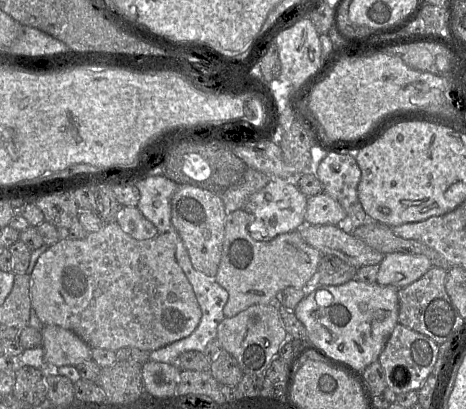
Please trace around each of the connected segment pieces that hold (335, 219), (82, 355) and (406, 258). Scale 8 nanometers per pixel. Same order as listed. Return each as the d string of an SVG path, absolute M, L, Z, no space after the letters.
M322 192L308 197L305 211L306 225L344 225L348 222L348 214L341 204Z
M47 325L42 328L41 333L46 366L76 366L92 359L91 347L73 331Z
M389 253L379 264L376 283L401 289L421 278L432 266L424 255Z

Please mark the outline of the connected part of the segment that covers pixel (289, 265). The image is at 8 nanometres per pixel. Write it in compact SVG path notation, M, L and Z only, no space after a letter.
M238 209L226 215L221 260L215 275L217 283L229 295L228 301L223 308L226 318L233 317L255 304L274 303L277 293L287 287L309 288L309 284L316 279L322 256L319 250L310 246L302 238L298 230L279 234L269 241L258 241L250 236L248 226L249 213L245 209Z

